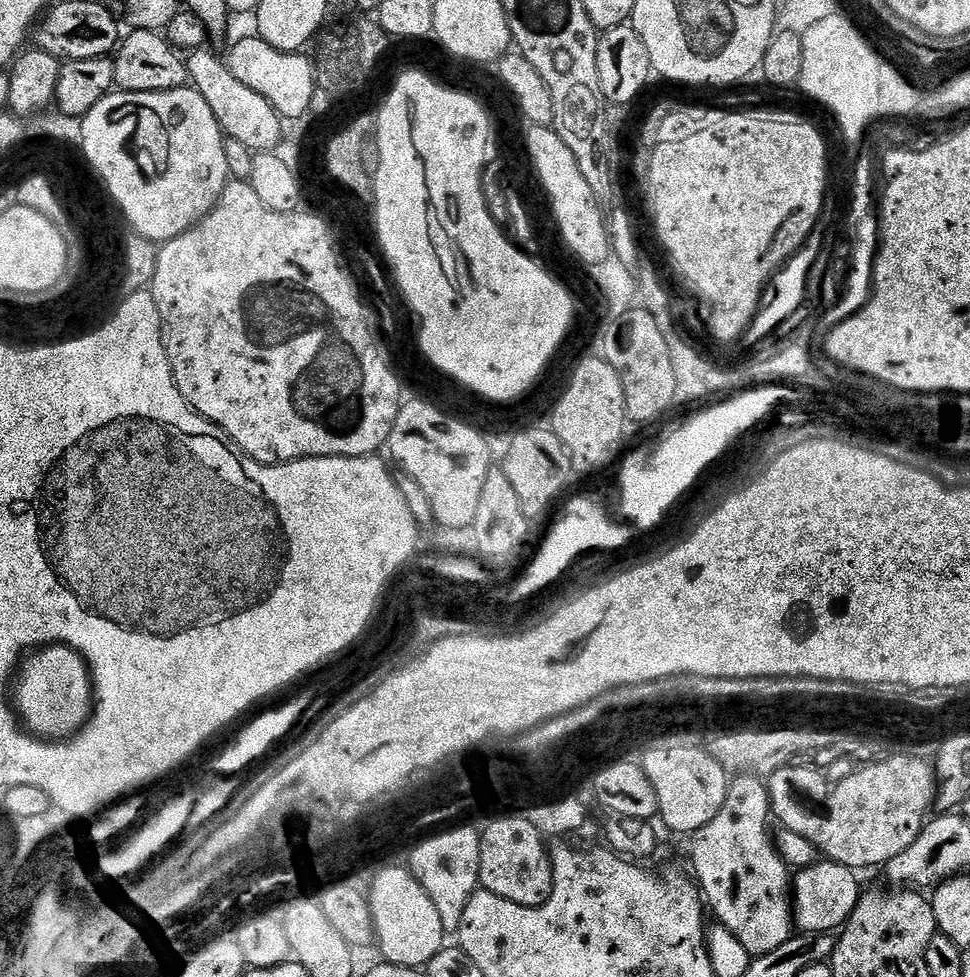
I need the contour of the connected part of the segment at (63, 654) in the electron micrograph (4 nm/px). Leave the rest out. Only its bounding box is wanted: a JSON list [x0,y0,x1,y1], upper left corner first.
[12,646,94,740]

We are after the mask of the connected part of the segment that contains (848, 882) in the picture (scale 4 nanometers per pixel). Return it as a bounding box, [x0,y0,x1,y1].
[790,859,862,934]

